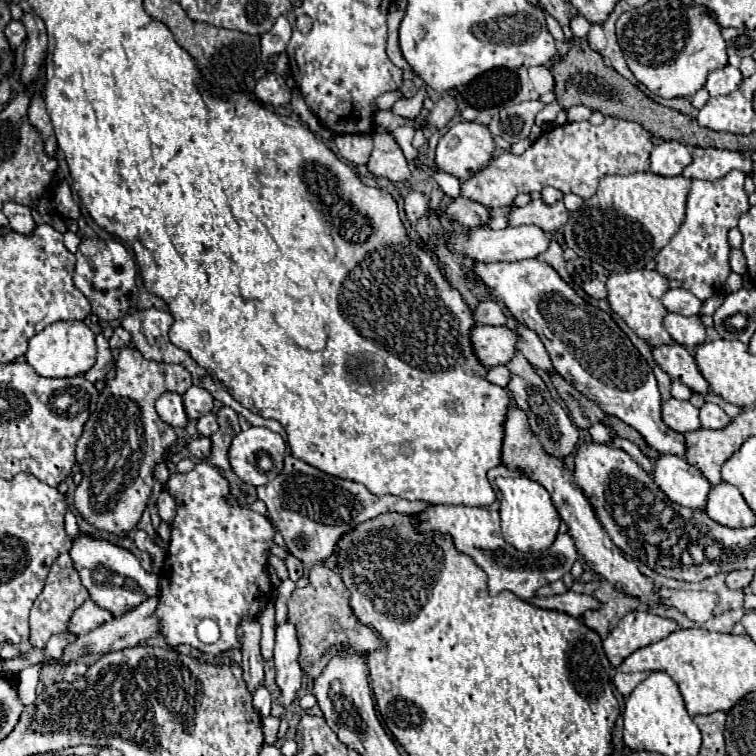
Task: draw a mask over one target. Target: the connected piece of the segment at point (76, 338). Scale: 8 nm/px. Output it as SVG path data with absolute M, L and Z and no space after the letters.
M58 321L28 341L26 361L42 377L74 377L84 375L96 363L96 343L84 321Z

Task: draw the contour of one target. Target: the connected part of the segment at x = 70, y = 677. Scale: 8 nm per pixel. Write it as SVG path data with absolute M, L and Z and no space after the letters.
M70 663L70 665L66 665L66 669L64 669L64 679L66 681L76 681L76 679L80 679L80 675L84 675L86 673L86 665L84 663Z

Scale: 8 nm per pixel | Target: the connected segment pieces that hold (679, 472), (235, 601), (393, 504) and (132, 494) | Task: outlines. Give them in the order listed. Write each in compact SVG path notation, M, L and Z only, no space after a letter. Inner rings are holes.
M660 455L652 477L656 485L678 505L706 511L706 501L712 485L702 475L702 471L690 465L678 455Z
M200 461L190 473L172 473L168 481L168 493L180 501L176 519L172 523L172 537L170 547L164 559L164 567L160 569L160 607L156 615L162 621L162 633L166 635L168 645L190 645L198 649L200 653L206 653L210 657L222 655L228 649L240 647L236 627L240 625L240 619L244 617L258 617L262 607L270 601L272 585L268 577L268 557L266 551L272 545L274 527L270 521L248 509L248 507L234 507L226 501L226 495L230 493L230 483L222 477L216 467L212 467L206 461ZM252 605L258 605L256 609L250 609ZM202 619L214 619L220 627L220 639L212 645L206 645L196 635L196 625Z
M286 455L284 469L274 481L266 485L266 495L264 487L258 487L258 499L266 499L268 513L276 521L276 527L282 533L290 555L308 565L326 561L334 553L340 535L356 527L356 523L368 521L376 515L382 515L384 511L418 513L430 507L430 503L426 501L408 501L394 495L378 497L370 493L362 483L322 473L320 469L308 465L294 455Z
M134 347L120 349L116 375L100 391L96 411L76 443L82 481L74 491L74 505L84 521L116 537L136 529L152 493L154 465L176 445L174 429L156 415L154 403L162 393L184 393L190 385L192 377L182 365L148 361Z

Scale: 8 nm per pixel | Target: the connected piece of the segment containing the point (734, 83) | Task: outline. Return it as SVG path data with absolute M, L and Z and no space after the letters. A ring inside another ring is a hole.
M726 65L724 69L718 69L714 73L708 75L708 81L706 81L706 89L712 97L720 97L720 95L730 95L734 93L740 83L742 83L742 73L732 67L732 65Z

